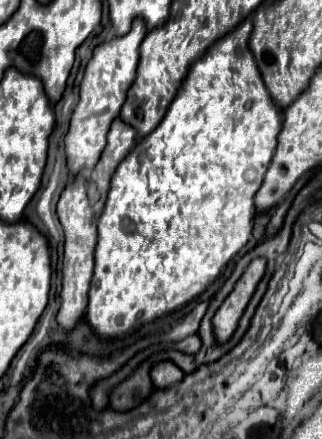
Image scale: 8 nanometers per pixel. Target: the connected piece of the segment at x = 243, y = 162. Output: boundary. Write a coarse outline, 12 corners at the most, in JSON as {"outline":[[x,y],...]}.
{"outline":[[252,20],[118,166],[86,322],[118,338],[248,242],[282,112]]}

